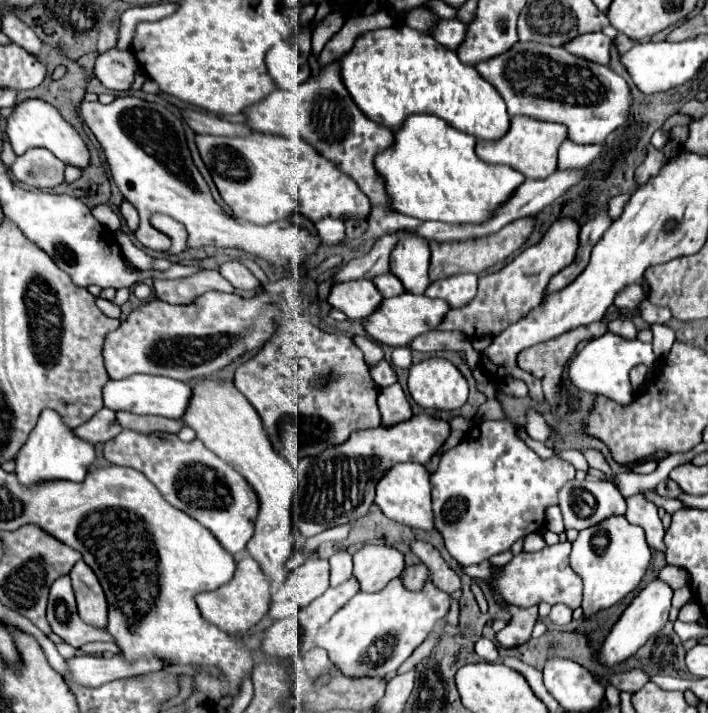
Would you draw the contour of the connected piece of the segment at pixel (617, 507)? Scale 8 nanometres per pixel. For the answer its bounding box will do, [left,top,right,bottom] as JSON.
[559,480,625,528]

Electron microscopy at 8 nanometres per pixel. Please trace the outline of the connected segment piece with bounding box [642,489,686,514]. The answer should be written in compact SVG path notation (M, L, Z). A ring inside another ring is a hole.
M653 489L646 490L645 492L642 492L642 494L648 500L651 500L658 508L662 507L669 514L673 514L677 510L686 507L686 505L678 499L661 498Z

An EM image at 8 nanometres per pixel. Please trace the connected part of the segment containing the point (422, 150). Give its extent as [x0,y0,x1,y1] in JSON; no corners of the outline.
[375,116,525,224]

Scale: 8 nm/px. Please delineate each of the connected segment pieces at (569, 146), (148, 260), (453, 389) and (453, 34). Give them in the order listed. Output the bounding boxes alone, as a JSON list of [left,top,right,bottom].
[[559,139,604,170],[115,230,153,270],[409,358,467,410],[433,20,467,52]]

